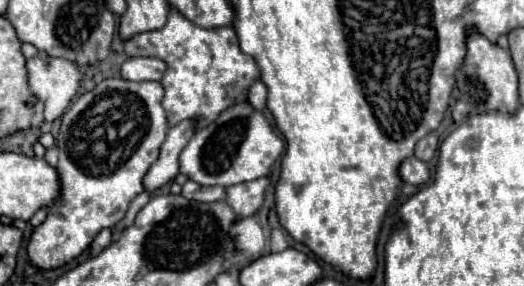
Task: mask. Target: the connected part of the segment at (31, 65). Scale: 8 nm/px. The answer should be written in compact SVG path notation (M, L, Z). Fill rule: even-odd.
M31 58L27 60L29 86L43 102L45 122L63 116L71 98L81 84L81 68L63 58Z

